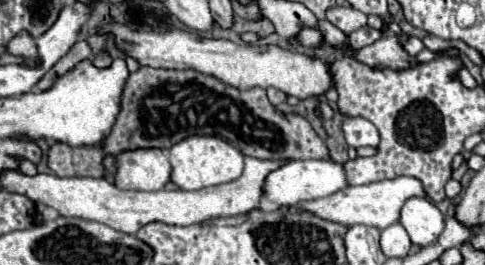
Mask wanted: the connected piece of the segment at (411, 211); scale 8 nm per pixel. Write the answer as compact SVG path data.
M410 198L402 208L400 224L410 234L412 244L424 248L438 240L444 230L444 214L428 198Z

